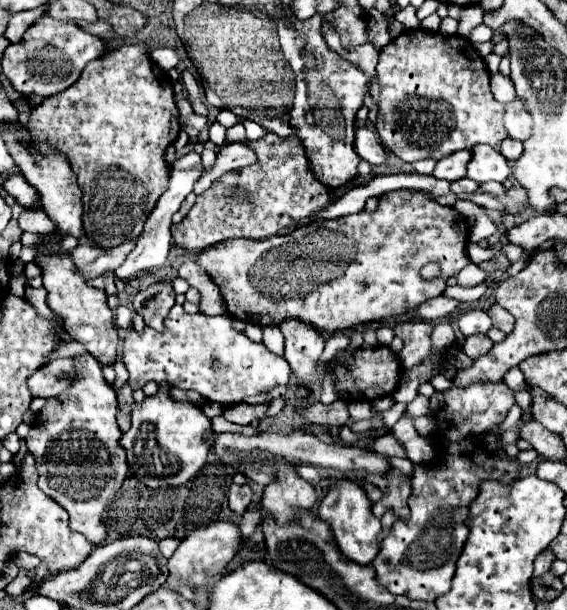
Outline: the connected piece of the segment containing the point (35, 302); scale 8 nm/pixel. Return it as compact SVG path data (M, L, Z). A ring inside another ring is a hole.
M26 288L26 298L28 298L28 302L32 302L32 306L40 312L40 314L44 314L44 316L52 316L50 312L50 308L48 308L48 304L46 304L46 290L44 288Z

